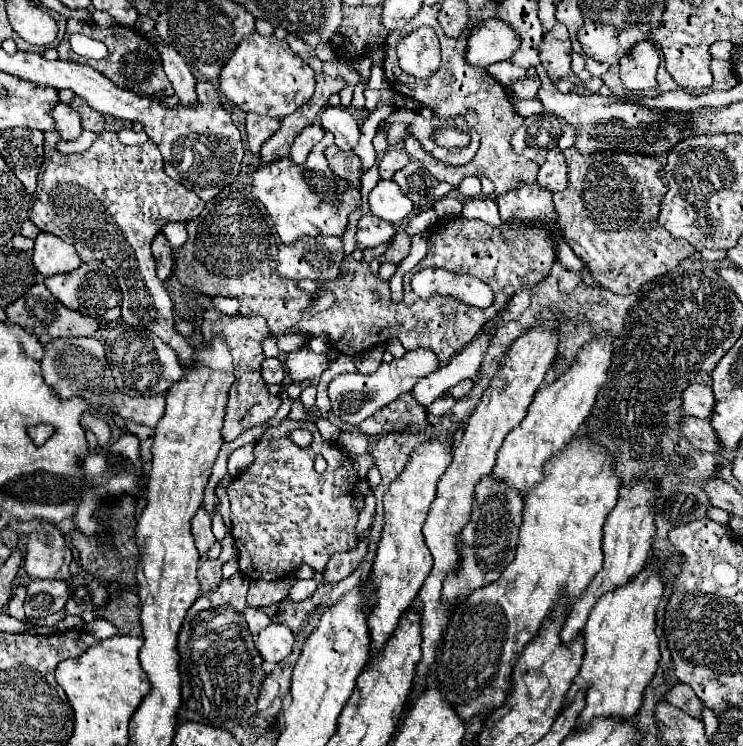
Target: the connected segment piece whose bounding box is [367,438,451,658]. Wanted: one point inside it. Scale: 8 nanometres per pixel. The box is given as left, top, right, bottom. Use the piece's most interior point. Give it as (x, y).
(403, 561)

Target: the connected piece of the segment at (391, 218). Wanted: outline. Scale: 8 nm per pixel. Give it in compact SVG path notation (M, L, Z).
M383 178L369 192L369 206L377 218L393 224L403 222L413 210L413 202L401 192L401 188L393 180Z

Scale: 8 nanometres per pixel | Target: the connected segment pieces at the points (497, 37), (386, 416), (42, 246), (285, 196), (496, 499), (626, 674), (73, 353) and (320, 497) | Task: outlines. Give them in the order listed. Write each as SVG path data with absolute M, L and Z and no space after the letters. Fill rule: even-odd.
M497 18L483 20L467 38L467 60L485 68L493 62L509 60L519 44L519 34L507 22Z
M411 392L401 394L401 398L389 402L377 410L377 414L365 418L359 424L359 430L369 436L377 434L419 434L425 432L431 424L427 422L427 408L421 406Z
M39 232L39 236L35 238L33 264L43 276L53 276L53 274L65 274L79 268L81 258L75 252L73 244L63 242L53 234Z
M325 130L325 136L316 144L303 166L289 158L263 164L253 174L253 196L265 204L275 222L277 234L283 244L293 244L303 236L343 236L349 224L349 214L361 206L361 186L351 186L335 176L327 166L324 151L334 143L334 136Z
M491 476L477 484L471 520L461 530L463 562L461 562L457 574L447 576L447 580L443 584L443 598L447 602L457 604L457 602L465 600L473 590L477 590L489 582L495 582L501 576L503 568L509 562L513 562L515 546L517 546L517 538L519 538L519 526L521 526L521 512L523 512L523 500L515 490L509 490L505 484L497 482Z
M649 562L641 574L627 586L607 592L589 614L589 620L581 632L585 640L585 654L579 674L569 688L563 708L569 706L575 692L585 688L585 708L577 718L575 730L585 730L593 718L633 718L641 708L643 690L651 682L657 662L659 644L655 636L655 612L663 596L663 582L657 576L657 562Z
M55 338L49 344L45 344L45 356L41 360L41 370L43 378L49 386L57 390L61 398L71 398L71 396L83 396L89 400L91 408L89 414L83 416L81 424L83 428L91 428L97 434L99 446L105 446L111 438L111 428L107 420L101 416L103 408L107 408L111 414L119 412L121 418L131 418L139 424L145 426L157 426L157 422L165 414L165 394L157 396L141 396L141 398L131 398L123 392L117 392L113 384L113 376L110 375L111 369L105 360L105 348L103 342L97 338Z
M285 418L285 420L281 420L281 424L269 426L269 428L263 432L263 436L257 440L257 444L255 444L255 462L245 470L245 474L235 476L235 478L231 480L231 484L227 486L227 494L229 494L229 502L231 502L231 534L233 534L233 538L235 538L235 548L237 548L237 554L239 554L239 570L241 570L249 580L279 580L279 578L283 578L285 574L295 572L301 564L309 564L315 572L325 572L325 570L327 570L327 562L329 562L329 558L331 558L333 554L337 554L337 552L349 552L349 550L353 550L353 548L357 546L357 538L355 538L355 534L353 534L353 528L355 528L357 516L359 516L357 510L353 508L353 488L355 488L357 480L359 480L359 476L357 476L357 472L355 472L355 468L353 468L351 458L349 458L345 452L341 452L337 444L331 444L331 442L323 440L323 436L319 434L319 430L317 430L317 426L315 426L313 422L303 422L303 420ZM295 428L307 428L307 430L311 430L311 432L313 432L313 444L307 446L307 448L301 448L301 446L297 446L295 442L291 442L291 440L289 440L289 432L295 430ZM317 454L323 454L325 460L327 460L327 470L325 470L323 474L317 474L315 468L313 468L313 460L315 460Z

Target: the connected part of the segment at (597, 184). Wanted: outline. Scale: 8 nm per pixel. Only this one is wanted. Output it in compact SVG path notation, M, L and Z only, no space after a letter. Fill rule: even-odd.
M573 148L563 150L567 160L569 184L565 194L555 194L553 202L557 208L557 222L565 242L573 252L587 262L593 278L607 290L615 294L635 294L645 282L667 274L681 260L691 258L695 248L681 240L673 238L665 228L657 226L657 214L661 198L665 196L665 182L661 180L661 162L651 156L641 154L593 154L583 156Z

